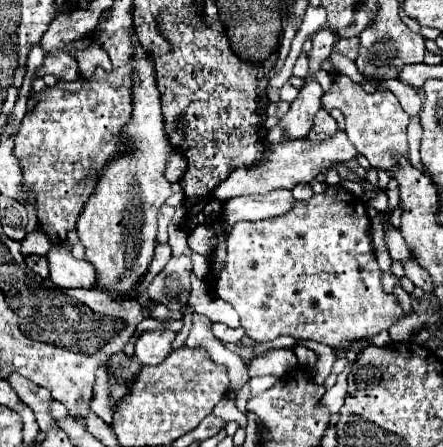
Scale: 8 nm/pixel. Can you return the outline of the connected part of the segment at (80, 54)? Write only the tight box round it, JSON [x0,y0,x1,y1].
[74,37,112,77]

